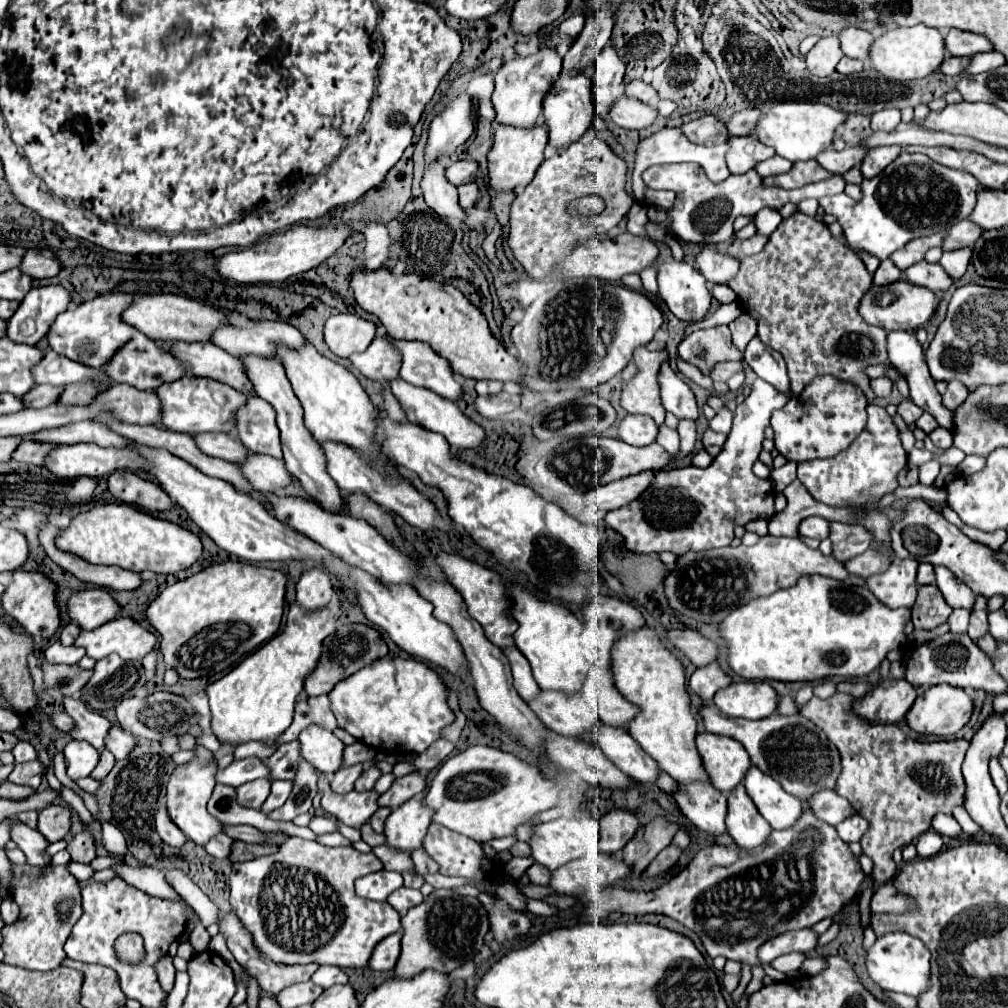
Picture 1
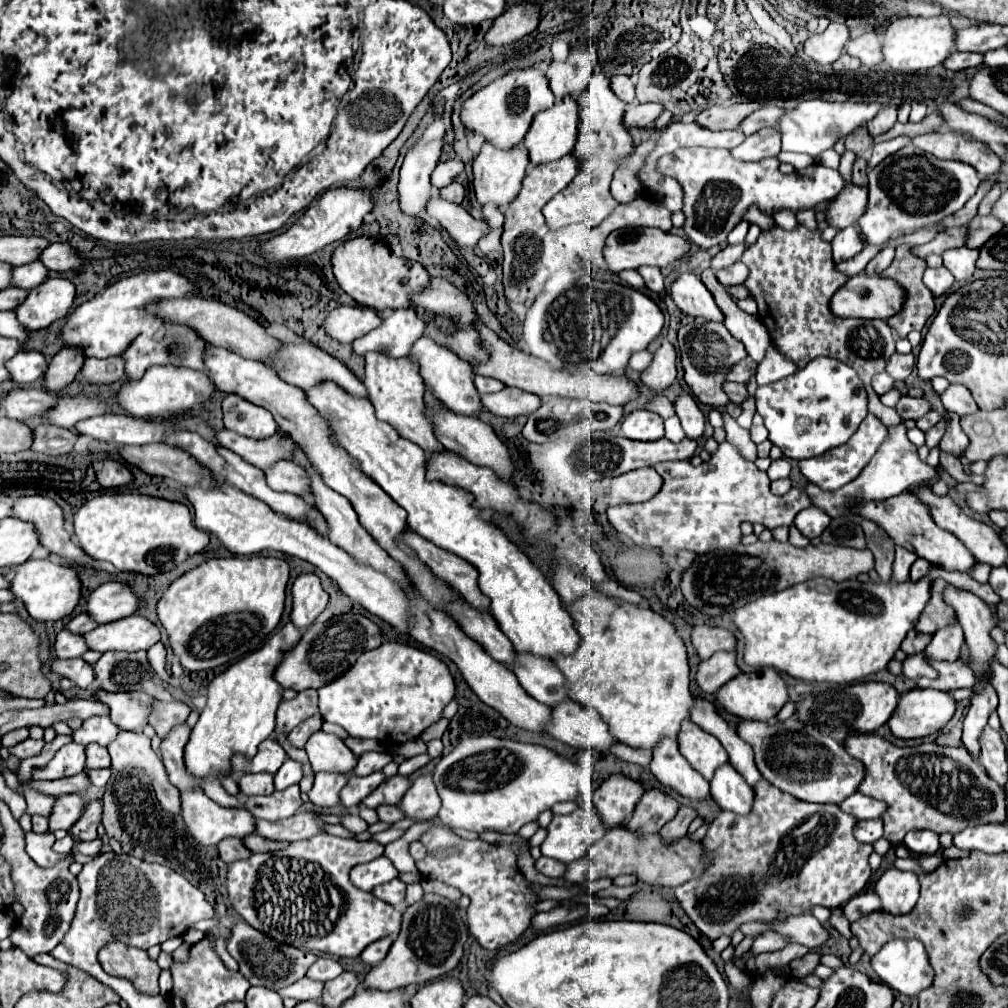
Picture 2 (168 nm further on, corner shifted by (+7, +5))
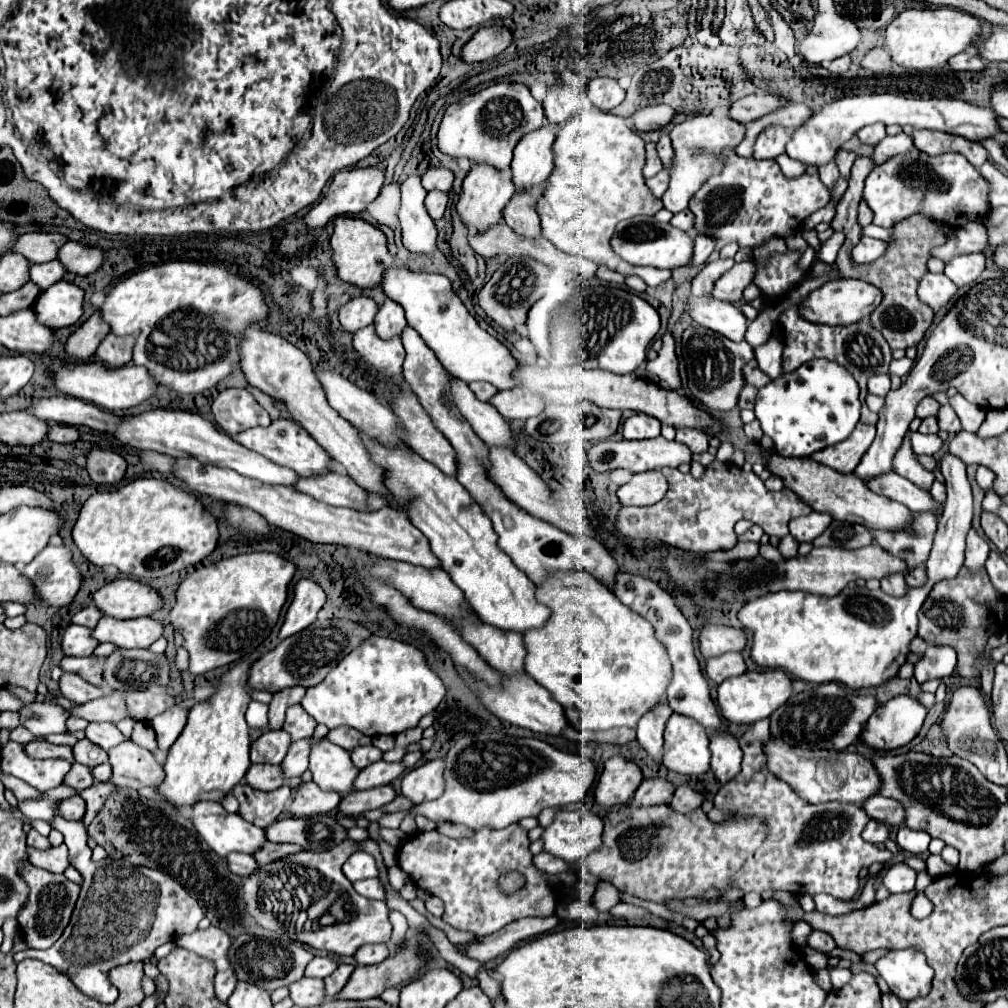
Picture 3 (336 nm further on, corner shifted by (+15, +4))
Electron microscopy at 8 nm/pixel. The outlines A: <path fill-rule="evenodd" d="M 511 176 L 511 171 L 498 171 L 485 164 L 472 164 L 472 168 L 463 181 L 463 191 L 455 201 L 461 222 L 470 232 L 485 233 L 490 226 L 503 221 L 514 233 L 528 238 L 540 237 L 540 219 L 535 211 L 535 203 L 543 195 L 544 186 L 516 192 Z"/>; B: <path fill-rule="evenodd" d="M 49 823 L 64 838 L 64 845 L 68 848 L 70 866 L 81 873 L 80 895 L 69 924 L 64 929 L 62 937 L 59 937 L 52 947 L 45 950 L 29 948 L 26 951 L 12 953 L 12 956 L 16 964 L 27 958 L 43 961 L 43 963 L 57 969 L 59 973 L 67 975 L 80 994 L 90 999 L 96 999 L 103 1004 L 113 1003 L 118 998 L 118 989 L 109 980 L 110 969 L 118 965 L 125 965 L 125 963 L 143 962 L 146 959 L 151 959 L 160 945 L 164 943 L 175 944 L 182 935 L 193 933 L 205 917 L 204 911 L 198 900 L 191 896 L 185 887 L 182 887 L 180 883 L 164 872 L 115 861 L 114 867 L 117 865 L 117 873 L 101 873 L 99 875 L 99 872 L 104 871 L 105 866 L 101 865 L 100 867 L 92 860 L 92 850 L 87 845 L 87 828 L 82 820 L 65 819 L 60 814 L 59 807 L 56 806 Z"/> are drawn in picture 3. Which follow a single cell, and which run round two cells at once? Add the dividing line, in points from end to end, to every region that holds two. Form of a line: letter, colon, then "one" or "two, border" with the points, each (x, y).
A: two, border (516, 192), (502, 208), (502, 220)
B: one

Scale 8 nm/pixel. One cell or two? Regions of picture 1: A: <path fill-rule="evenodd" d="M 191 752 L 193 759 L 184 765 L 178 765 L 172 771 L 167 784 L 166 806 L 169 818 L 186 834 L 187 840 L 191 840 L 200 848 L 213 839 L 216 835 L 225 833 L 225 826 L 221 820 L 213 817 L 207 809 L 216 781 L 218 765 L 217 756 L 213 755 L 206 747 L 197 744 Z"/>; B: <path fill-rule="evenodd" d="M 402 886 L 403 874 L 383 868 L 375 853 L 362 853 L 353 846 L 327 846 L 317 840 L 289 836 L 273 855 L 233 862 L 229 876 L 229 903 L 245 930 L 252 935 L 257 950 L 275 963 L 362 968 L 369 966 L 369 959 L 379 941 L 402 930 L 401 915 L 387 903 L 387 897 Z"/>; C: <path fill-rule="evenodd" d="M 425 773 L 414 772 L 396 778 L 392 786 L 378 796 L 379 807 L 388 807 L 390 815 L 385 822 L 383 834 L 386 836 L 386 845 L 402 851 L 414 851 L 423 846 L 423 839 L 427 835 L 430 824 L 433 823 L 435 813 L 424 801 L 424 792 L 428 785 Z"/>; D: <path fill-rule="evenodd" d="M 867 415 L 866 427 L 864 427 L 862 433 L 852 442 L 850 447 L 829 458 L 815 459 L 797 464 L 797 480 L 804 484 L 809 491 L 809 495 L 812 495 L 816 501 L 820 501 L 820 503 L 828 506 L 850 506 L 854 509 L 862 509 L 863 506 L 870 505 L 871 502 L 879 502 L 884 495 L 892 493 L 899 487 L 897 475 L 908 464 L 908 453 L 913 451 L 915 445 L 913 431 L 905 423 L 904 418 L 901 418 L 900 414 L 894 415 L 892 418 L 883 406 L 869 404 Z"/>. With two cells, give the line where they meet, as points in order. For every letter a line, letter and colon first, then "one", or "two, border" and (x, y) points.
A: one
B: two, border (383, 868), (358, 877), (354, 881), (354, 891), (363, 898), (386, 902)
C: two, border (421, 796), (412, 796), (391, 810)
D: two, border (893, 418), (892, 421), (899, 441), (907, 453)

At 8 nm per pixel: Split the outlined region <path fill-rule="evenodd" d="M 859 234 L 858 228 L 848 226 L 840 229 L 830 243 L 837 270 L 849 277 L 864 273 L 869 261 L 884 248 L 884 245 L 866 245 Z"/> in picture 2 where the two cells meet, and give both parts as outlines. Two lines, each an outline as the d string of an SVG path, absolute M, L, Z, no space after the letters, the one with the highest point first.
M855 226L840 229L830 243L832 246L833 259L836 263L843 263L858 256L863 250L865 243L859 238L860 232Z
M864 245L863 250L858 256L851 258L843 263L837 263L837 270L847 274L847 276L855 276L859 273L864 273L865 268L869 261L874 258L874 255L878 254L884 248L884 245Z

